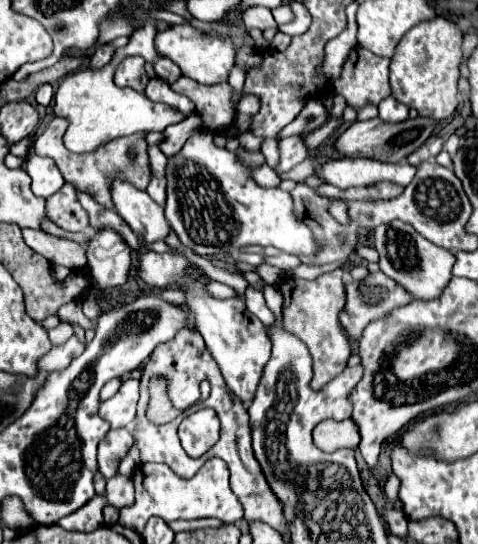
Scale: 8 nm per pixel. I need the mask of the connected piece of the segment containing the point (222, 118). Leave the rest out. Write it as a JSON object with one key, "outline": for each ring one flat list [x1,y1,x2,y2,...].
{"outline":[[180,77,170,85,172,91,190,97,196,105,196,113,202,117,208,131,228,129,236,119,236,107,230,105,232,87,228,83,218,85,200,85,188,77]]}

